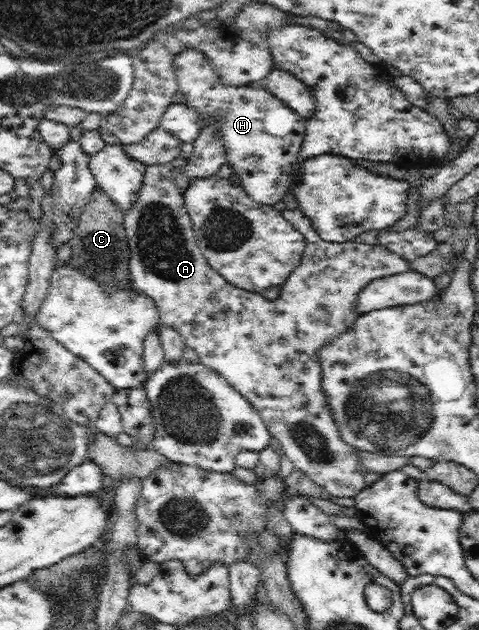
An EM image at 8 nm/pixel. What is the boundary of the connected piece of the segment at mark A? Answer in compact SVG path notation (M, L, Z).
M147 165L147 168L137 201L124 212L133 288L156 303L161 324L175 327L186 345L197 352L200 362L214 369L258 411L268 432L281 443L283 453L297 470L303 470L331 496L355 497L366 486L367 471L359 459L362 451L343 441L335 425L323 392L318 352L347 331L361 315L356 308L357 296L368 283L379 277L411 271L410 262L377 244L365 245L354 241L328 243L315 232L311 220L299 207L285 208L282 214L303 234L306 247L301 264L289 274L279 297L267 300L261 292L235 287L209 265L198 247L193 222L184 195L175 185L174 173L159 165Z

